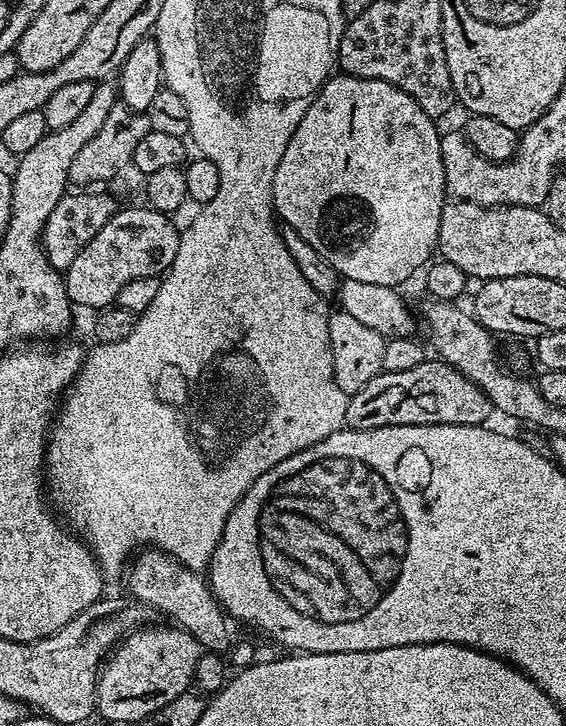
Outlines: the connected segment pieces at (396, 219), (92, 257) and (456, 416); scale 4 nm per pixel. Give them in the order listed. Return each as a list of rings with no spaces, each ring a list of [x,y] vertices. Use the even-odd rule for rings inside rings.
[[[343,74],[333,75],[320,87],[320,93],[314,98],[314,102],[310,102],[310,110],[302,114],[302,122],[298,122],[298,130],[294,130],[290,146],[286,146],[282,162],[278,162],[278,170],[274,170],[272,206],[275,215],[287,227],[298,230],[298,234],[302,234],[302,238],[306,238],[306,242],[310,242],[310,246],[314,246],[314,250],[318,250],[318,254],[322,254],[322,258],[326,258],[326,262],[334,266],[341,278],[354,282],[374,282],[374,286],[401,286],[400,284],[406,283],[416,271],[419,273],[433,259],[438,248],[438,230],[446,193],[440,149],[442,132],[441,129],[436,129],[436,124],[437,121],[428,116],[426,110],[422,110],[422,106],[418,106],[418,102],[410,98],[410,94],[398,90],[398,86],[390,86],[390,82]]]
[[[147,206],[121,207],[110,222],[106,222],[106,226],[78,250],[78,258],[74,258],[63,273],[68,299],[77,309],[103,310],[116,304],[122,286],[134,282],[134,278],[160,276],[167,272],[174,262],[174,254],[178,254],[181,234],[181,229],[175,228],[172,220],[171,215],[155,212]]]
[[[426,358],[422,366],[401,370],[398,374],[383,371],[362,390],[349,396],[345,425],[358,430],[381,428],[391,424],[478,424],[483,425],[494,409],[490,398],[477,384],[470,382],[454,366],[439,358]]]

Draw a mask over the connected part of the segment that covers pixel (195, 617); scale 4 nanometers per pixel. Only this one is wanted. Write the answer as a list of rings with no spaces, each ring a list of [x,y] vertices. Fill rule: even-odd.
[[[153,548],[143,549],[131,561],[127,572],[128,588],[135,601],[150,605],[155,611],[161,611],[172,618],[173,623],[186,629],[199,642],[201,649],[230,648],[232,637],[230,638],[228,628],[229,621],[216,597],[212,595],[211,585],[201,573],[180,564],[167,552]]]

